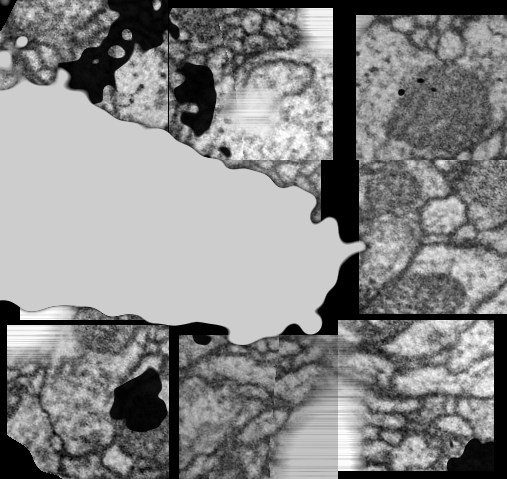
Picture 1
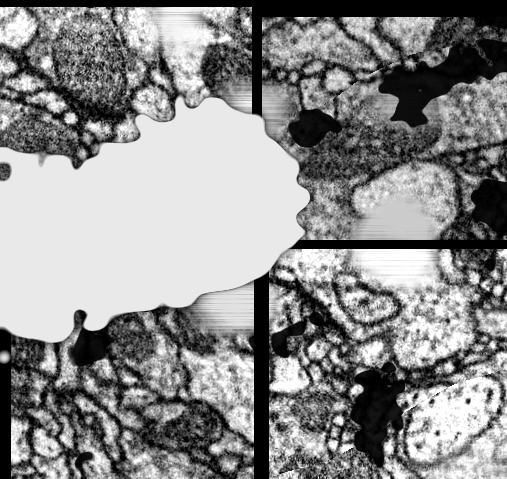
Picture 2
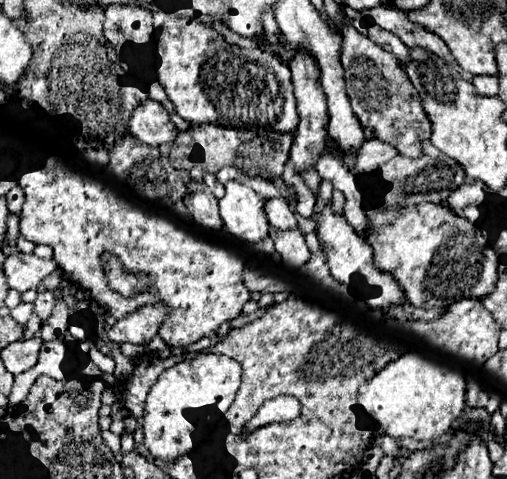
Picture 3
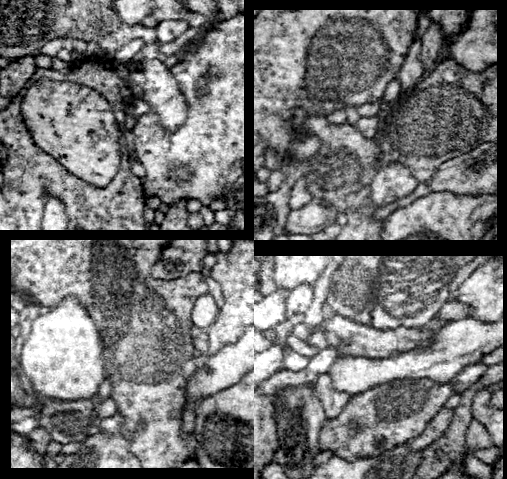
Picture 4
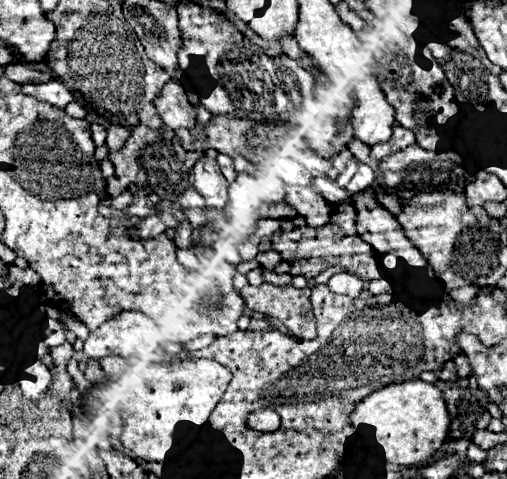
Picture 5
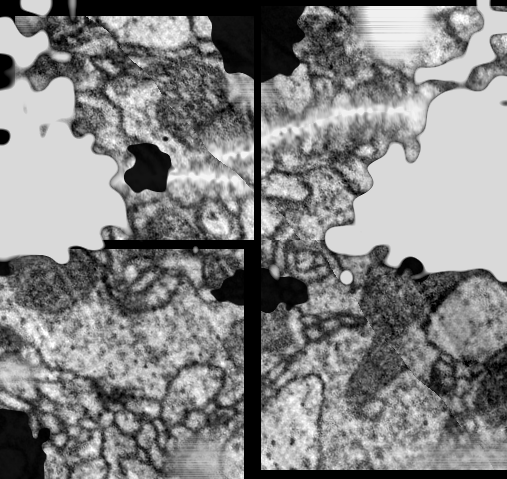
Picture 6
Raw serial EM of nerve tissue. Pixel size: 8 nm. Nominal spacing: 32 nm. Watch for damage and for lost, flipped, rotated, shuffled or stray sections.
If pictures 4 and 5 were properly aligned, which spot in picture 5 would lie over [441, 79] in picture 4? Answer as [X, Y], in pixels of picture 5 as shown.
[63, 63]

